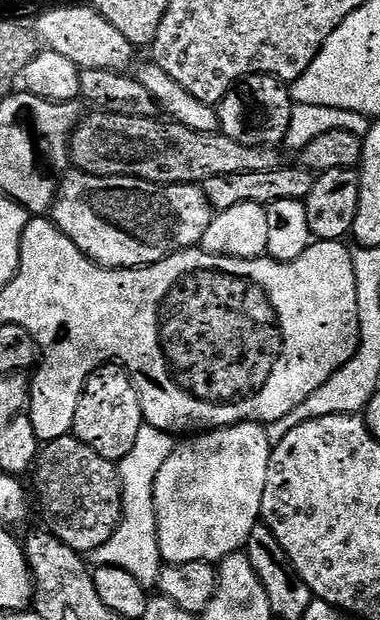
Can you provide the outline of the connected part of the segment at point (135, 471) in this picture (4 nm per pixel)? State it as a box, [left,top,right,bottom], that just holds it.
[91,426,175,590]

